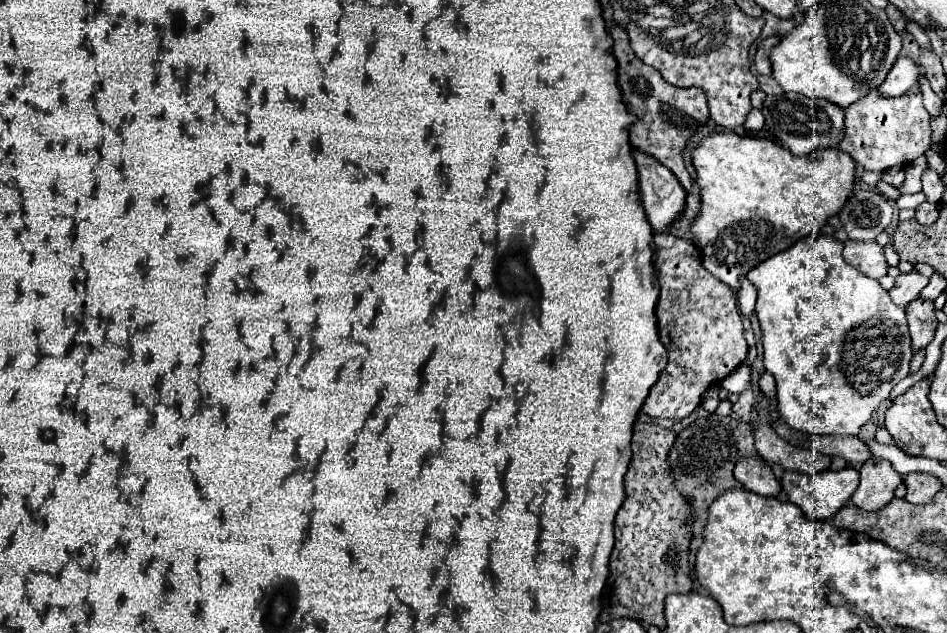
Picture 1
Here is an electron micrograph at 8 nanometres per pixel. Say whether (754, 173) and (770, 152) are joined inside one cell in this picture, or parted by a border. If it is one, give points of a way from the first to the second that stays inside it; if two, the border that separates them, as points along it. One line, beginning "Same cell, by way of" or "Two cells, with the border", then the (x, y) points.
Same cell, by way of (754, 159)

